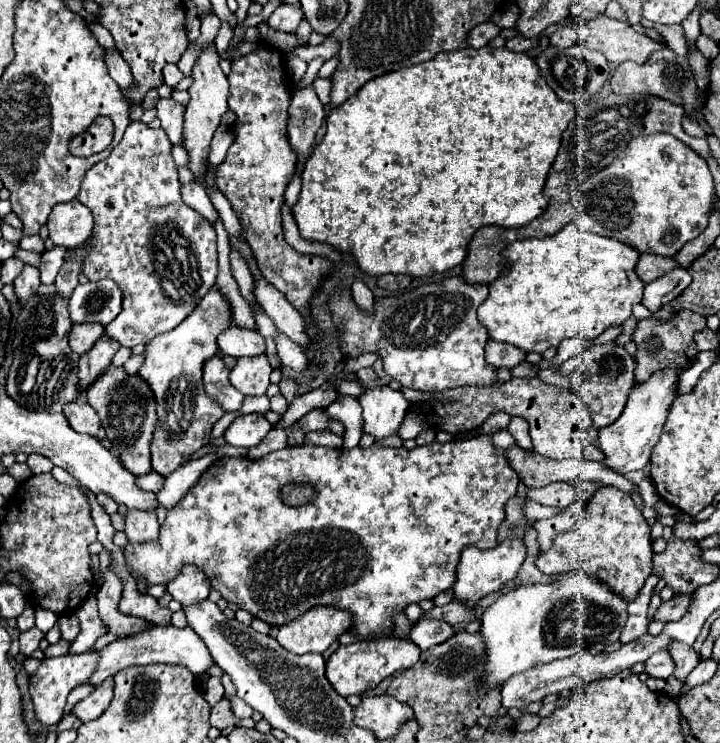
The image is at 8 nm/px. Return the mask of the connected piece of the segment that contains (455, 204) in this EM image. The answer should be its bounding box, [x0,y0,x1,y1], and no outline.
[293,48,575,276]

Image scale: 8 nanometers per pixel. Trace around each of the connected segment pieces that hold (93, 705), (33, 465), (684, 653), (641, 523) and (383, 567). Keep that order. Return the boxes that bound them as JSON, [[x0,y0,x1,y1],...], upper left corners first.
[[73,676,113,724],[27,454,53,476],[669,642,699,684],[535,486,651,600],[123,434,519,636]]

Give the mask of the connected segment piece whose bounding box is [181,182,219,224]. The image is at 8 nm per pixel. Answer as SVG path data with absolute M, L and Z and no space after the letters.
M197 182L183 184L181 194L183 194L183 202L189 204L195 212L199 212L205 220L209 220L211 224L217 222L219 214L217 214L215 206L211 204L211 200L209 200L209 196L207 196L207 192L205 192L205 188L201 184L197 184Z

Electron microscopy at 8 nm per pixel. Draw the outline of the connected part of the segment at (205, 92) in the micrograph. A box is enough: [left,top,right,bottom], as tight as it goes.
[185,44,229,180]

